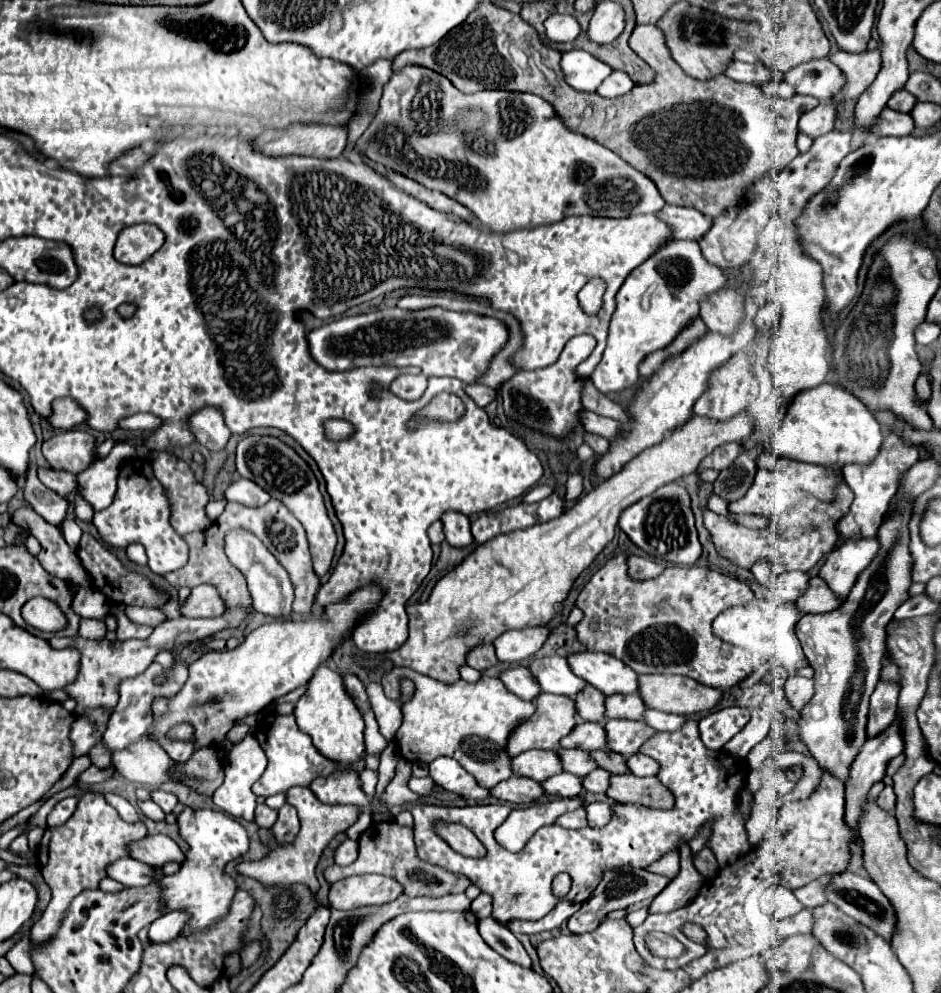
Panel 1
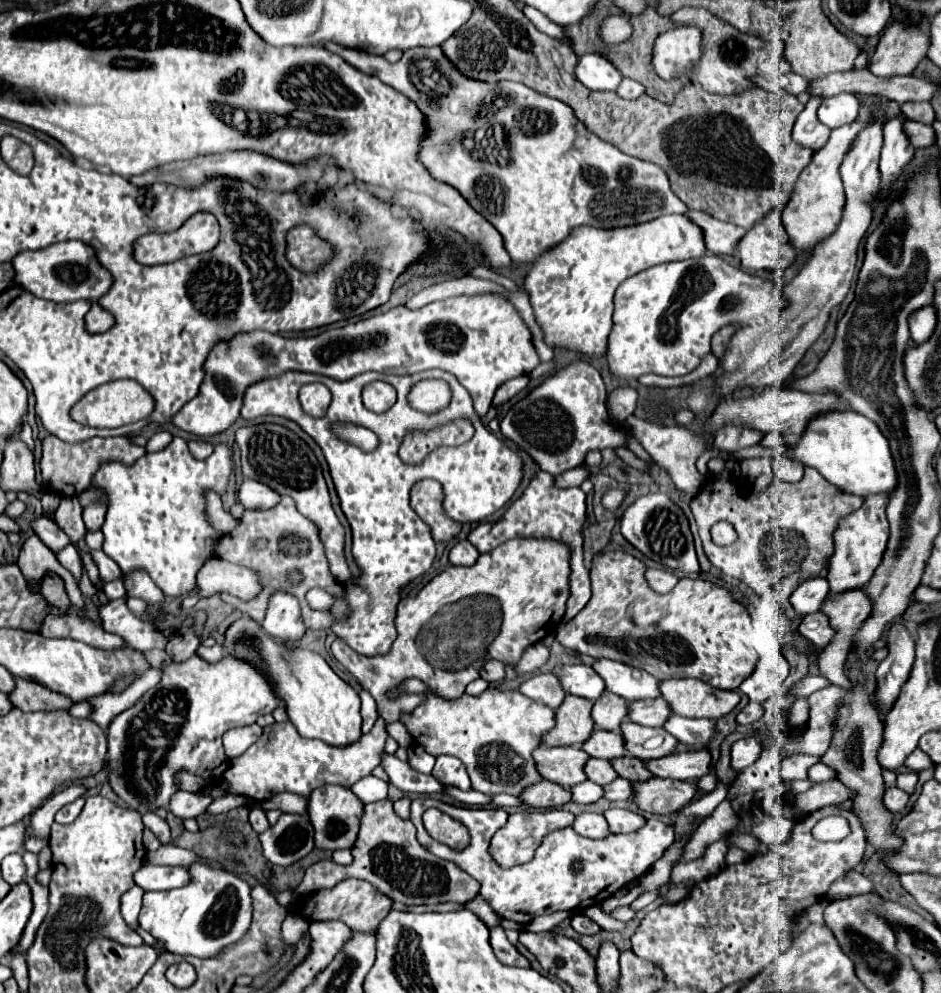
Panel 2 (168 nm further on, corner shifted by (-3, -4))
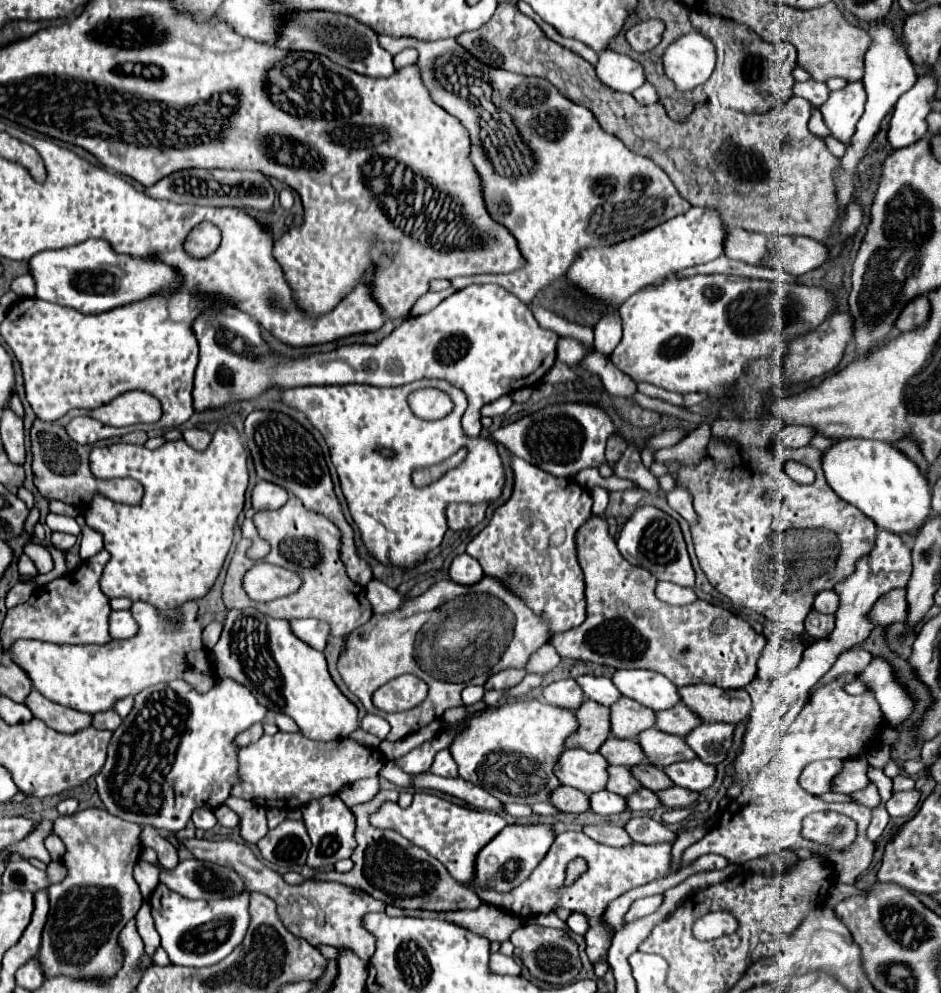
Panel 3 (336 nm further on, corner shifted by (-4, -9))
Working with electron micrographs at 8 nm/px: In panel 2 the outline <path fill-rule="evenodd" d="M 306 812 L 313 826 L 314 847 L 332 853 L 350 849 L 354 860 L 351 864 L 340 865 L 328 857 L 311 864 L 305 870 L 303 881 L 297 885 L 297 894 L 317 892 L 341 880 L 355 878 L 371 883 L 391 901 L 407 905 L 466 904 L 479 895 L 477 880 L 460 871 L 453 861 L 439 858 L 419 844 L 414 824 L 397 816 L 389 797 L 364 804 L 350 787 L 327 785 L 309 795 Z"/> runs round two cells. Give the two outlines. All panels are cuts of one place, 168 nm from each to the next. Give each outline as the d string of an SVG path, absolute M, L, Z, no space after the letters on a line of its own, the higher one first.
M327 785L313 790L306 805L306 816L313 826L314 847L332 853L335 850L351 849L357 838L363 805L350 787Z
M389 797L363 805L357 838L350 851L354 858L351 864L340 865L329 857L311 864L295 892L309 894L331 888L341 880L355 878L371 883L391 901L407 905L466 904L479 895L477 880L460 871L453 861L439 858L419 844L414 824L397 816Z

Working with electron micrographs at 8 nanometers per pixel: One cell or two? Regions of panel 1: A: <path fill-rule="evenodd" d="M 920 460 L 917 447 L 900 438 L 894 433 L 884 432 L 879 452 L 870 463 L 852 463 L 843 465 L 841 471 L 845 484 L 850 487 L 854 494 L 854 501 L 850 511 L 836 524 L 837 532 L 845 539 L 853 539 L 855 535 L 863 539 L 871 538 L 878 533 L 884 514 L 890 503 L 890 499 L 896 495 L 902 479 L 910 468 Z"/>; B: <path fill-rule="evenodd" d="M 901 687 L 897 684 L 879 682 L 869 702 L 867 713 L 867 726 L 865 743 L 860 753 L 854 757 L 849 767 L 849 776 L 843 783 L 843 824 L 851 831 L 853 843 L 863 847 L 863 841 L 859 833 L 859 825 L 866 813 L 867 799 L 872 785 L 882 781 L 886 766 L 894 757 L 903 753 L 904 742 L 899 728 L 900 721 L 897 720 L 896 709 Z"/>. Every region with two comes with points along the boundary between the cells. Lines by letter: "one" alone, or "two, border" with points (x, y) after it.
A: one
B: two, border (896, 719), (880, 734), (867, 739)

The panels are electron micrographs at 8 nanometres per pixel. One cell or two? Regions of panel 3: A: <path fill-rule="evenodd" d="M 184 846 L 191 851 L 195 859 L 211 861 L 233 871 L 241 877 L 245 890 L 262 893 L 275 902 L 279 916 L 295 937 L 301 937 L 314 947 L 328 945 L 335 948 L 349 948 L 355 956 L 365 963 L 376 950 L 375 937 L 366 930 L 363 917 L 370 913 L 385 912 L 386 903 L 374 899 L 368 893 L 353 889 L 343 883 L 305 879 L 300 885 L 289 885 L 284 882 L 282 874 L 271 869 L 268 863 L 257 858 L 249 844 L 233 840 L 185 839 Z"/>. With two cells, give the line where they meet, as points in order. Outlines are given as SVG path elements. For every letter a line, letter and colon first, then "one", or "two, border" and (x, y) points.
A: one

